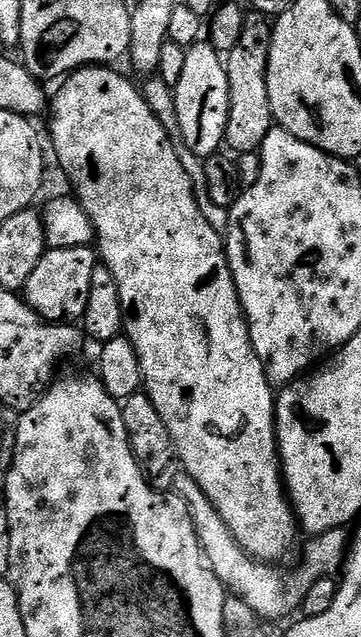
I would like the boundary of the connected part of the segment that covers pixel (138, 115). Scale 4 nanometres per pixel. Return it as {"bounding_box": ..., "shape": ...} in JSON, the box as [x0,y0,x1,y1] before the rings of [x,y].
{"bounding_box":[50,65,298,564],"shape":[[[95,65],[83,66],[72,72],[59,84],[60,92],[53,94],[50,99],[50,115],[52,111],[52,147],[56,150],[56,159],[64,170],[64,175],[73,183],[74,194],[86,209],[90,221],[96,230],[95,246],[98,248],[99,258],[103,266],[114,273],[114,281],[118,281],[118,293],[122,293],[122,309],[124,310],[123,334],[134,345],[134,353],[138,353],[138,365],[142,365],[144,374],[143,390],[154,401],[154,409],[166,421],[166,429],[170,429],[170,437],[174,437],[176,458],[183,470],[206,493],[214,509],[222,517],[222,521],[236,538],[236,544],[253,559],[262,563],[275,564],[296,543],[298,524],[288,501],[286,488],[282,482],[280,470],[280,451],[276,447],[276,401],[274,388],[268,382],[262,361],[254,349],[248,336],[248,320],[244,317],[244,310],[240,307],[240,298],[234,285],[232,270],[228,264],[228,253],[225,240],[214,229],[210,229],[210,221],[202,217],[202,209],[198,198],[198,191],[192,188],[192,179],[176,152],[173,136],[154,117],[150,105],[146,105],[141,88],[136,87],[124,75],[112,71],[111,66]]]}

